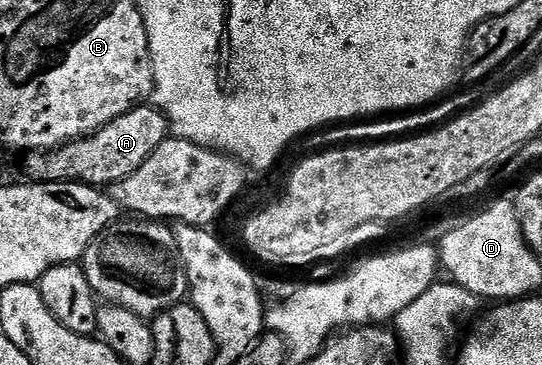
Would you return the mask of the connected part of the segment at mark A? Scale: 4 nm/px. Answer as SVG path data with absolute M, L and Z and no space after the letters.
M153 104L135 106L124 116L112 120L88 138L66 142L55 150L30 152L25 155L26 170L36 182L83 182L85 186L109 188L114 183L132 176L170 134L170 124L162 111Z

